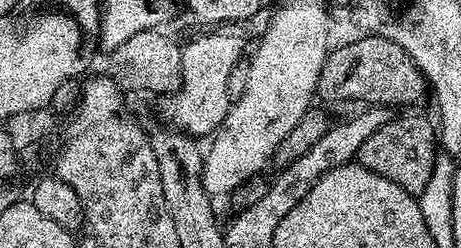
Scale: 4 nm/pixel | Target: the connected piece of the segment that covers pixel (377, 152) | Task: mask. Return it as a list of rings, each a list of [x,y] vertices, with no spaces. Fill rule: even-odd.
[[[395,115],[380,129],[373,131],[373,135],[365,139],[365,143],[361,143],[357,161],[369,171],[397,183],[397,187],[401,187],[406,193],[418,195],[425,191],[425,185],[433,174],[436,154],[437,129],[432,122],[430,125],[419,117]]]

